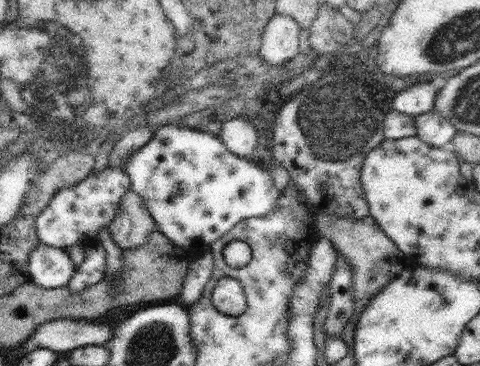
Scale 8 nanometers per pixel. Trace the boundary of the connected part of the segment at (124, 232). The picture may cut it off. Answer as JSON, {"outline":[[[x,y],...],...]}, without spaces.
{"outline":[[[129,190],[121,198],[119,212],[115,214],[115,218],[107,230],[111,232],[113,242],[117,246],[121,246],[123,250],[137,250],[139,246],[143,246],[149,240],[149,234],[155,226],[157,224],[149,216],[139,194]]]}

